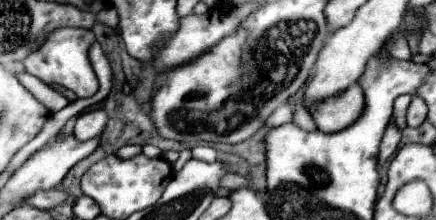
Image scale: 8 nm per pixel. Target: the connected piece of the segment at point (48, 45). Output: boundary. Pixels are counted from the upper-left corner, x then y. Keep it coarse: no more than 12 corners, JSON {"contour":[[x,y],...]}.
{"contour":[[90,29],[52,31],[27,72],[78,97],[98,91]]}

